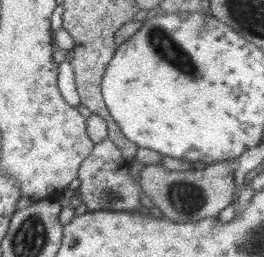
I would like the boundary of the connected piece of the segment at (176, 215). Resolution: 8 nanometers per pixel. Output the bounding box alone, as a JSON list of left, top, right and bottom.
[139,160,237,223]

